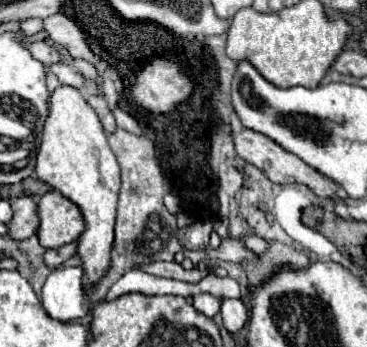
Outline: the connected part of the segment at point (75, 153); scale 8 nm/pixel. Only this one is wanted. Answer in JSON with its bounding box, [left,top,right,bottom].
[36,86,120,292]

